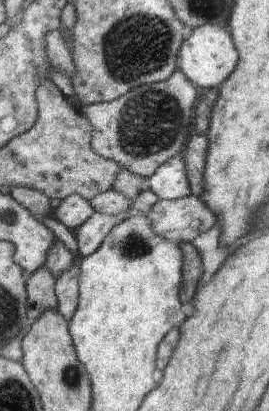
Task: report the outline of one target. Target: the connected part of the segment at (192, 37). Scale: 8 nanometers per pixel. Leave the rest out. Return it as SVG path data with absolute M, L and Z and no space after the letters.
M204 24L190 29L188 36L183 41L182 49L179 51L179 70L184 72L192 83L201 87L203 91L222 86L222 83L232 75L236 63L238 63L238 49L230 35L214 24Z

